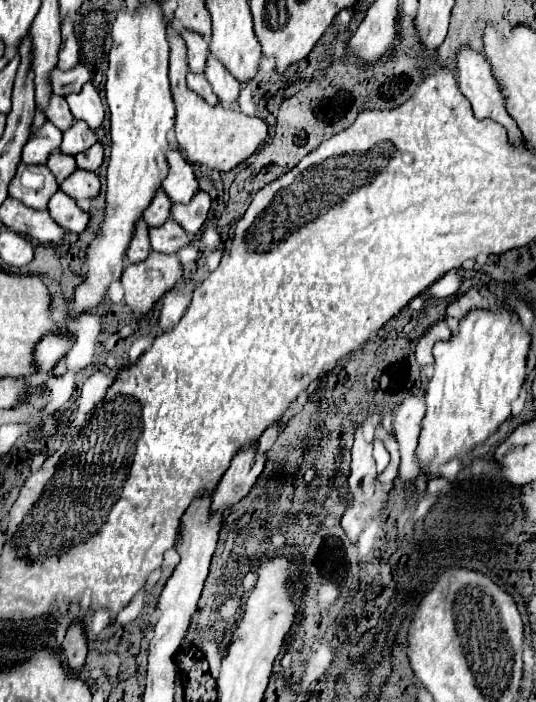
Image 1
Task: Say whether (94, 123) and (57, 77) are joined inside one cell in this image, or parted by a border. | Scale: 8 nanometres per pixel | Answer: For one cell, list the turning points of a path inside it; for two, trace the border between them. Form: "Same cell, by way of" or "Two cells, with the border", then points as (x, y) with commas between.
Two cells, with the border (64, 97), (67, 96), (67, 94), (80, 92), (81, 88), (83, 87), (83, 84), (86, 84), (88, 83), (88, 81), (90, 81)

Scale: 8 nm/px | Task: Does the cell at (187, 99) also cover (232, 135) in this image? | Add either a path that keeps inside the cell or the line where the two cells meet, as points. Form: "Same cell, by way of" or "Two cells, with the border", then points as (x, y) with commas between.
Same cell, by way of (210, 116)

